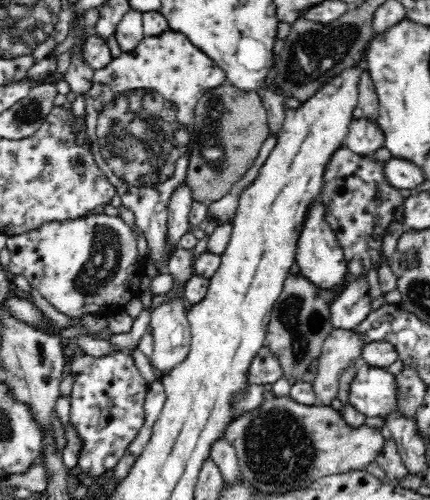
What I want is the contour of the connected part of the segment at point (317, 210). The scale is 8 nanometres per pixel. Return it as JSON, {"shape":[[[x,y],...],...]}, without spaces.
{"shape":[[[321,201],[311,208],[308,222],[305,229],[303,229],[301,238],[299,238],[296,262],[300,272],[311,282],[314,282],[323,292],[339,297],[350,284],[352,277],[349,274],[349,263],[347,263],[345,253],[333,231],[325,223],[323,212],[325,212],[325,207],[323,207]]]}

